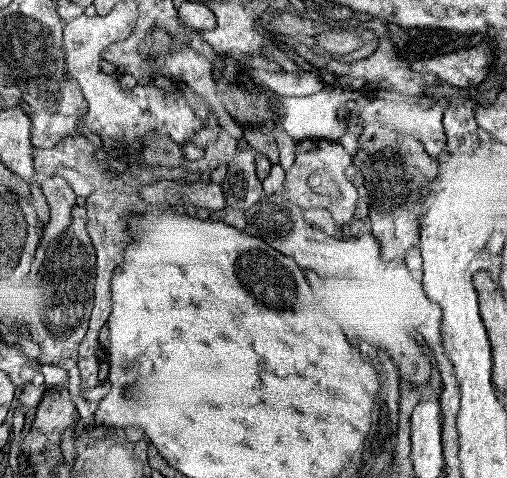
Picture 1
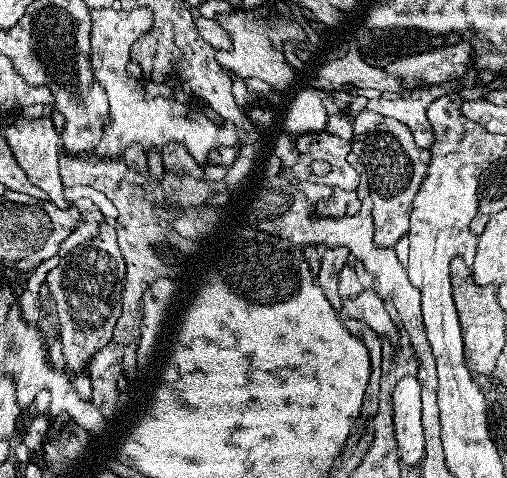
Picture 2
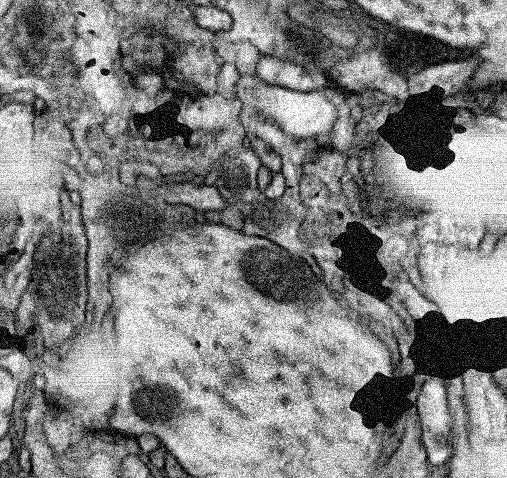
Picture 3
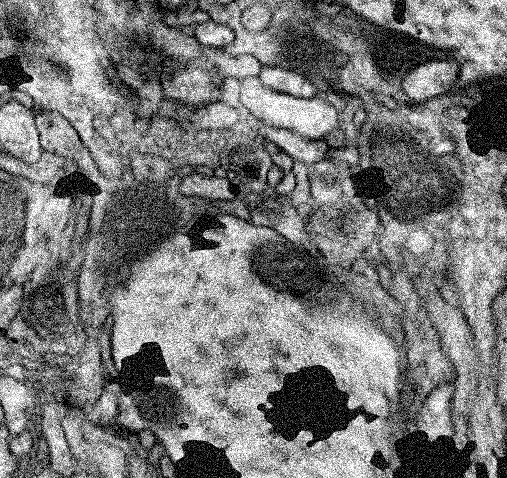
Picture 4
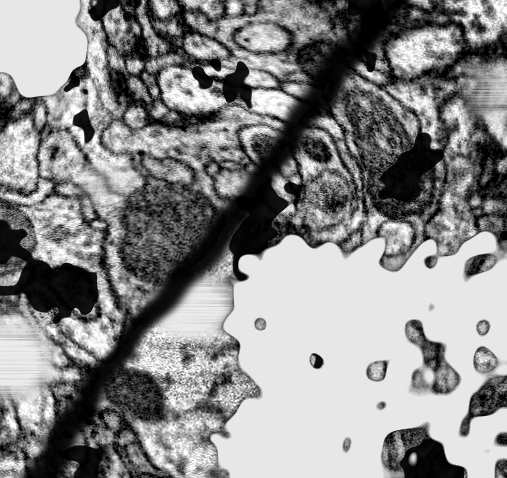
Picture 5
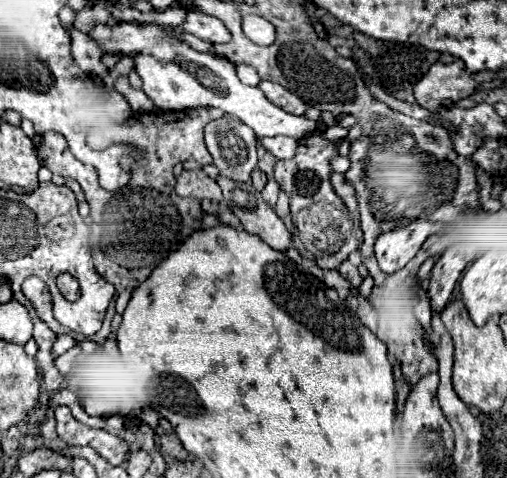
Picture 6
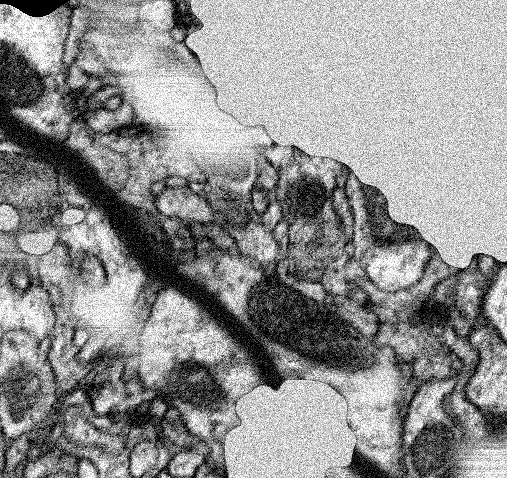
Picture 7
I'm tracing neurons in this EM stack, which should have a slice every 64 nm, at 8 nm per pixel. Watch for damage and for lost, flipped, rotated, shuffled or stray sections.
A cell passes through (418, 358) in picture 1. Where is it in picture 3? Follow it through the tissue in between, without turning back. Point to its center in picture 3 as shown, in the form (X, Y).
(375, 308)

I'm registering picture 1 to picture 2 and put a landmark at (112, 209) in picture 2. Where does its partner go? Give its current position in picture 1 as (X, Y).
(84, 187)

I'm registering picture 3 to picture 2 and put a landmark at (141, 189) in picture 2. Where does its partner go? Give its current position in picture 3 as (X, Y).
(115, 160)

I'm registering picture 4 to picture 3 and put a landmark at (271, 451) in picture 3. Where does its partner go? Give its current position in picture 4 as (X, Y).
(263, 451)

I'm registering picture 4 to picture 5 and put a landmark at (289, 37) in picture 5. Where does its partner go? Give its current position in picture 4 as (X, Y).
(272, 15)

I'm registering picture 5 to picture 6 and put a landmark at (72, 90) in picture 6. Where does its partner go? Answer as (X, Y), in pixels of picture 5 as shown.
(97, 84)

